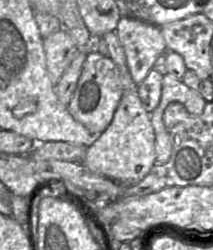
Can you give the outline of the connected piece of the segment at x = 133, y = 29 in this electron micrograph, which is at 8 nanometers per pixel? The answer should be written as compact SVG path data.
M121 17L116 33L124 48L127 66L133 81L139 86L148 73L154 68L154 64L159 56L167 51L166 43L160 27L152 23L135 19L132 17Z

